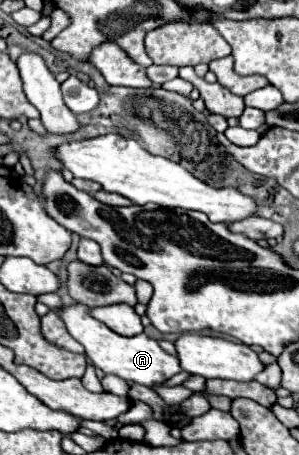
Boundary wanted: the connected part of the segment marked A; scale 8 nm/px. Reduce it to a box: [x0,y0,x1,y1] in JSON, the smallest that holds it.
[55,302,181,390]

